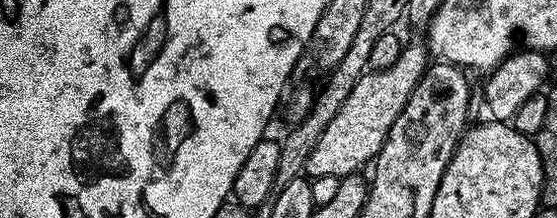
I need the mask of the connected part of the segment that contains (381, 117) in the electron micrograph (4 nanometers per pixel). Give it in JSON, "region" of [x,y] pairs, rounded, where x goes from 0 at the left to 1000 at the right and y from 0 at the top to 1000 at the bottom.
{"region":[[[734,197],[722,229],[715,284],[700,303],[700,321],[684,330],[659,326],[654,353],[628,413],[628,450],[614,468],[614,495],[600,541],[592,541],[592,578],[578,596],[578,633],[571,633],[571,670],[557,688],[557,725],[549,725],[548,794],[555,812],[607,807],[619,812],[645,794],[654,748],[673,739],[682,674],[693,651],[693,615],[700,578],[707,578],[707,541],[722,523],[743,394],[758,358],[772,257],[763,206]]]}

